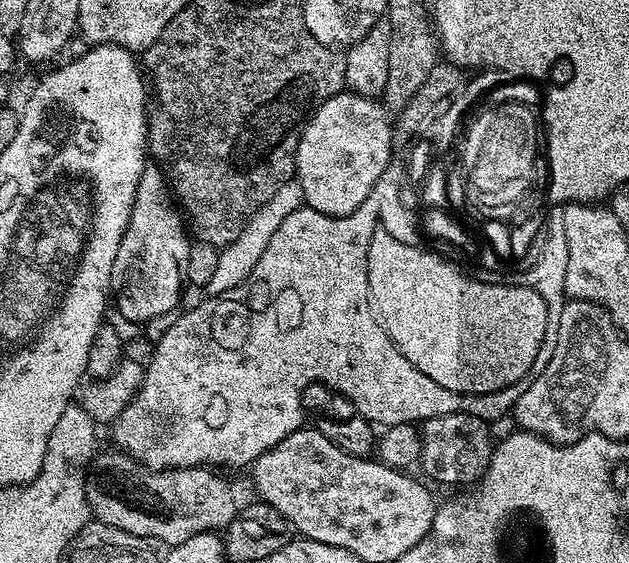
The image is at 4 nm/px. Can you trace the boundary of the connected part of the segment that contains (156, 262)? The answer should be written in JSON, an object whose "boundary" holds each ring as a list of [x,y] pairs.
{"boundary":[[[155,165],[145,166],[142,177],[138,181],[138,189],[134,193],[130,221],[126,225],[126,233],[122,237],[122,243],[118,245],[118,253],[114,257],[112,266],[110,291],[114,296],[114,307],[116,303],[121,317],[129,319],[132,323],[144,325],[150,318],[177,309],[180,299],[180,279],[182,283],[182,265],[187,264],[189,250],[190,239],[186,234],[186,223],[182,218],[181,208],[170,190],[165,172]]]}

